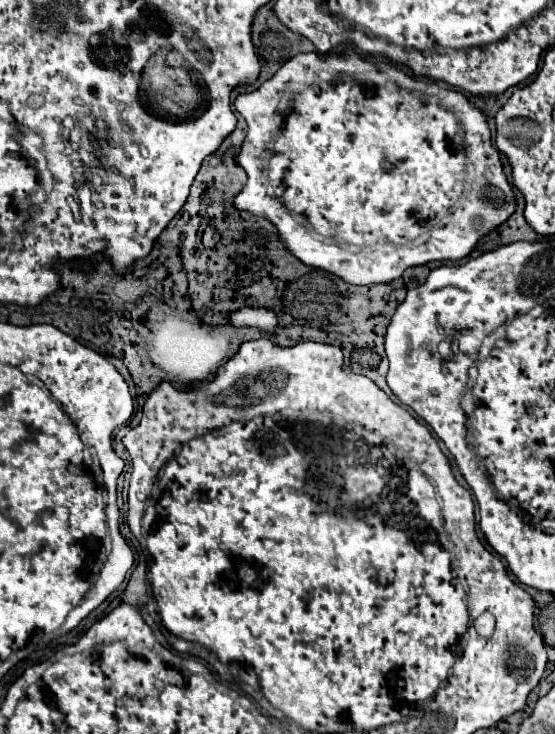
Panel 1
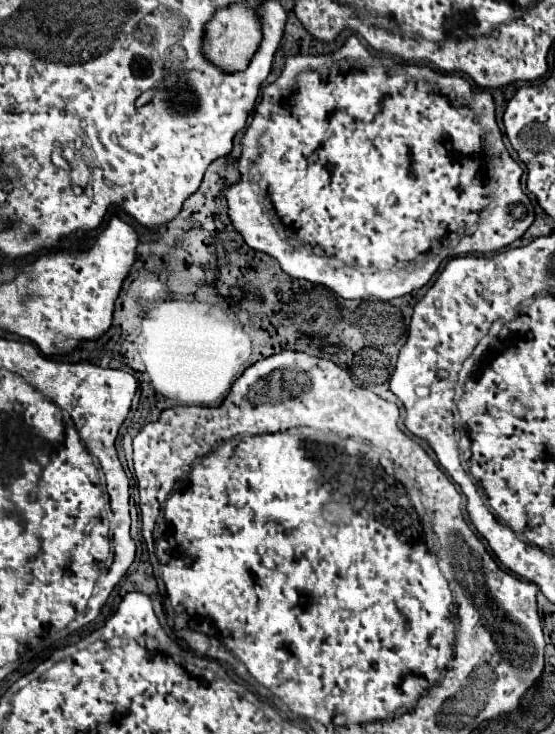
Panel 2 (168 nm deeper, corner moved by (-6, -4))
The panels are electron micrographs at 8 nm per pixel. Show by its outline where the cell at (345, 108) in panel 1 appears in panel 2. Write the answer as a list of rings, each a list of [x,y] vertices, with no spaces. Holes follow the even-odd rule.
[[[351,34],[345,40],[345,44],[331,54],[319,54],[319,56],[299,54],[299,56],[287,58],[285,66],[283,66],[283,74],[273,84],[263,88],[261,102],[255,108],[255,112],[251,116],[251,124],[243,134],[239,172],[241,172],[241,180],[225,190],[225,198],[227,198],[227,214],[231,218],[231,224],[243,236],[247,246],[275,258],[281,264],[283,272],[289,274],[291,278],[309,280],[311,284],[321,284],[345,300],[377,298],[377,300],[389,302],[393,298],[405,296],[417,288],[423,288],[431,280],[431,276],[437,272],[439,264],[445,258],[461,256],[461,254],[469,254],[469,252],[481,252],[481,254],[497,252],[497,250],[509,246],[511,242],[519,240],[535,220],[535,208],[533,208],[529,196],[523,194],[523,190],[521,190],[523,170],[509,156],[509,152],[503,144],[501,130],[495,120],[493,96],[487,90],[475,90],[463,76],[441,74],[425,64],[399,64],[389,56],[371,54],[371,52],[367,52],[367,48],[359,42],[359,38],[355,34]],[[253,174],[257,176],[255,180],[253,180]],[[253,184],[257,184],[261,188],[261,194],[267,196],[267,200],[273,206],[273,212],[269,212],[259,202],[259,194]],[[273,214],[277,218],[275,224],[273,224]],[[289,232],[295,234],[295,236],[291,236],[293,240],[289,238]],[[445,240],[451,244],[457,244],[457,246],[443,247],[441,250]],[[411,248],[413,248],[411,254],[416,256],[414,263],[406,263],[406,261],[403,262],[402,259],[396,258],[396,256],[402,256],[403,251],[409,251]],[[417,256],[419,257],[418,264]]]

